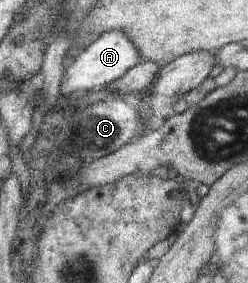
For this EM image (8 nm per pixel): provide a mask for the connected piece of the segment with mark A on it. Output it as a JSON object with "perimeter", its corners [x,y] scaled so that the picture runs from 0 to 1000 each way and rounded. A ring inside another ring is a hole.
{"perimeter":[[[444,106],[419,113],[379,148],[347,170],[302,184],[278,208],[262,237],[254,269],[250,336],[282,339],[286,329],[347,329],[367,318],[423,311],[435,297],[468,286],[520,240],[548,233],[573,191],[540,163],[540,148],[492,113],[492,106]]]}

